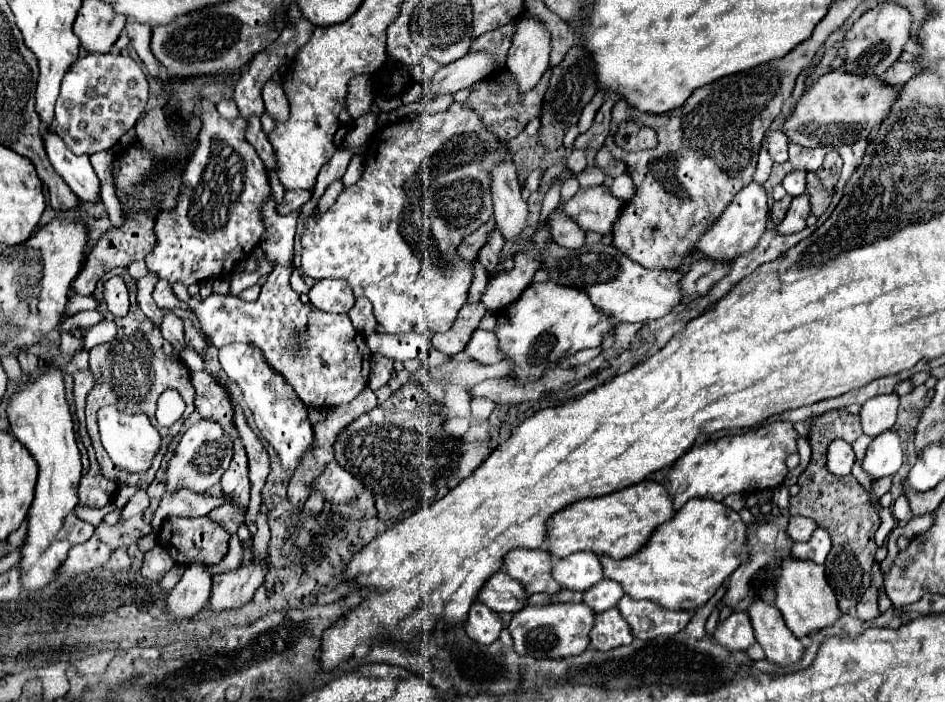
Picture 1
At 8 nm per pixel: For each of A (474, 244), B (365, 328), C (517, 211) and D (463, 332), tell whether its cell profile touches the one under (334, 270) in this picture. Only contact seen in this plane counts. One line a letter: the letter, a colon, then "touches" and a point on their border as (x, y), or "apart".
A: touches (465, 238)
B: touches (372, 308)
C: touches (490, 184)
D: touches (451, 324)

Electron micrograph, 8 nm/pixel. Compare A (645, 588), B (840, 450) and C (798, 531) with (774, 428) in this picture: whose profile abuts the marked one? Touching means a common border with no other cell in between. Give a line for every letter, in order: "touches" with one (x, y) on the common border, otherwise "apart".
A: touches (700, 498)
B: apart
C: apart

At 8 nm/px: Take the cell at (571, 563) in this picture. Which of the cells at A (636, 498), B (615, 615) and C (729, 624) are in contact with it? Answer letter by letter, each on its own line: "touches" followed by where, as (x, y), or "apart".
A: touches (578, 551)
B: apart
C: apart

